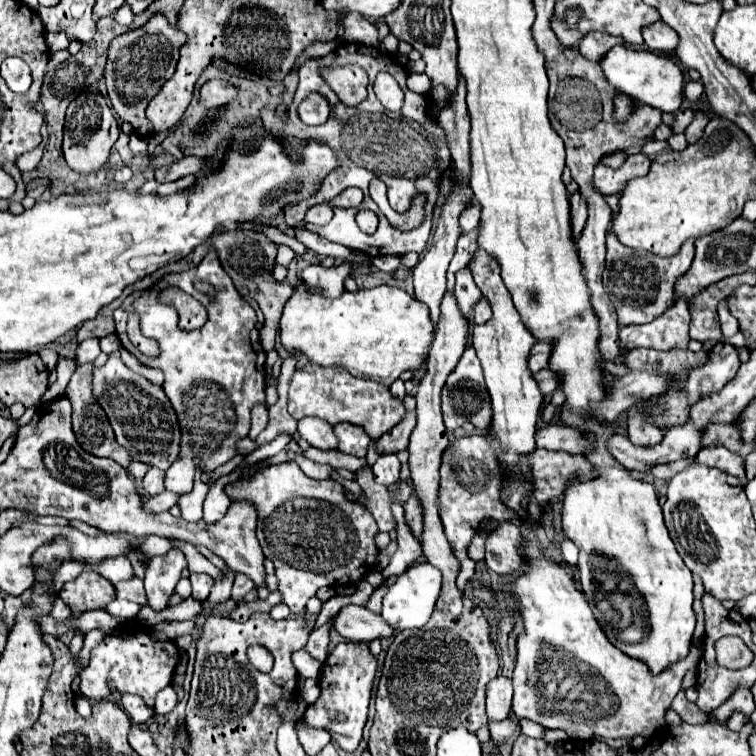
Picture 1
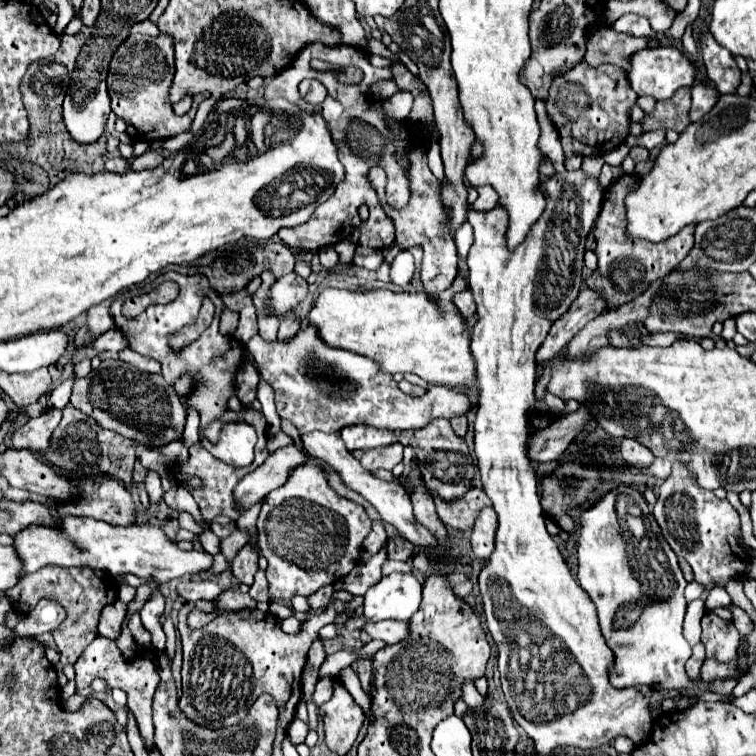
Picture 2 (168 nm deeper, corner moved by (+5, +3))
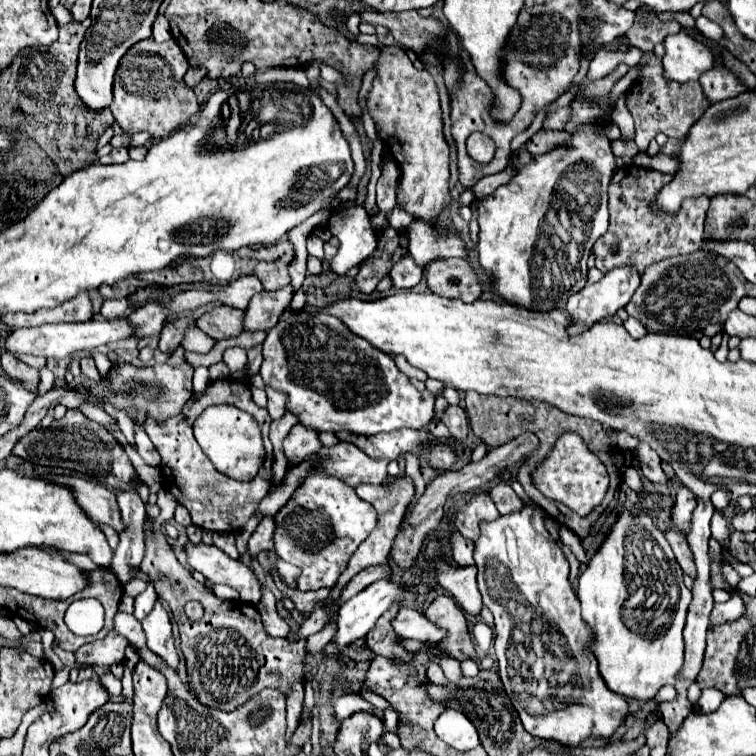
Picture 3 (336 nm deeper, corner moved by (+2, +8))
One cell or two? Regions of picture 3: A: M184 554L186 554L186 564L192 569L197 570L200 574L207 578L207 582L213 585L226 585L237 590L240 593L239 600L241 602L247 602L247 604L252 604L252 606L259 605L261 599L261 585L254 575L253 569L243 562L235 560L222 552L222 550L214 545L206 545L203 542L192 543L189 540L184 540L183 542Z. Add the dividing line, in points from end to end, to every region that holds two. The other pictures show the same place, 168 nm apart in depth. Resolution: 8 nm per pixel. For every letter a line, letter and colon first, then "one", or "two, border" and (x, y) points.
A: one

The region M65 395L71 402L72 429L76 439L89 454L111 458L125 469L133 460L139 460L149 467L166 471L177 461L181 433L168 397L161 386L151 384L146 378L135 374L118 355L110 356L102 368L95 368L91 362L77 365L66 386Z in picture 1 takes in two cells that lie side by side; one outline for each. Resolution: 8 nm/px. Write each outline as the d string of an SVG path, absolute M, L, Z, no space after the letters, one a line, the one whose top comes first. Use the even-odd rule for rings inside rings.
M118 355L108 358L104 366L93 370L93 392L100 406L105 410L108 421L112 425L118 445L125 449L133 460L139 460L149 467L166 471L173 462L177 461L181 433L178 420L168 397L161 386L151 384L146 378L135 374Z
M91 362L77 365L76 371L72 374L66 386L65 395L72 406L72 429L83 450L86 450L89 454L94 454L94 456L111 458L111 460L118 462L118 465L128 469L128 465L132 463L133 459L116 442L114 430L108 421L108 416L106 416L105 410L100 406L98 398L94 397L93 370L95 370L95 367Z

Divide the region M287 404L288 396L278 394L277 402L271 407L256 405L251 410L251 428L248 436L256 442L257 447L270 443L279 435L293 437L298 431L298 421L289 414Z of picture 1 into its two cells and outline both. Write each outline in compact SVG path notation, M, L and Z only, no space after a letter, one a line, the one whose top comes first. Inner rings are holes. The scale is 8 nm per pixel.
M278 394L277 402L269 407L269 419L266 428L254 440L257 447L270 443L270 441L279 435L285 434L293 437L294 433L298 431L298 421L289 414L287 404L288 396L280 396Z
M256 405L251 410L251 428L248 433L250 440L256 440L257 436L266 428L269 419L268 410L268 407L261 405Z

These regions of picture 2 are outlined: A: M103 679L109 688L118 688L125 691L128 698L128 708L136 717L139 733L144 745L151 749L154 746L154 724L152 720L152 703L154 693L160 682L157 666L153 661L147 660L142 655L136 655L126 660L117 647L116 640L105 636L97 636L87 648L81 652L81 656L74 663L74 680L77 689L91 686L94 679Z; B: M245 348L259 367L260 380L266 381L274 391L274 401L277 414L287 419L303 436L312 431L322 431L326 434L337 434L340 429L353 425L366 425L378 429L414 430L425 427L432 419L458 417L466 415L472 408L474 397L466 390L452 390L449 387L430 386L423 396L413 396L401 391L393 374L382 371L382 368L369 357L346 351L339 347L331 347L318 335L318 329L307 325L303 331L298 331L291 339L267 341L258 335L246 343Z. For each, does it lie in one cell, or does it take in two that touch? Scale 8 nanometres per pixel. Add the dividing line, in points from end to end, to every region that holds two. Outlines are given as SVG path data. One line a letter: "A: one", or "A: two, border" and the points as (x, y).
A: one
B: one

